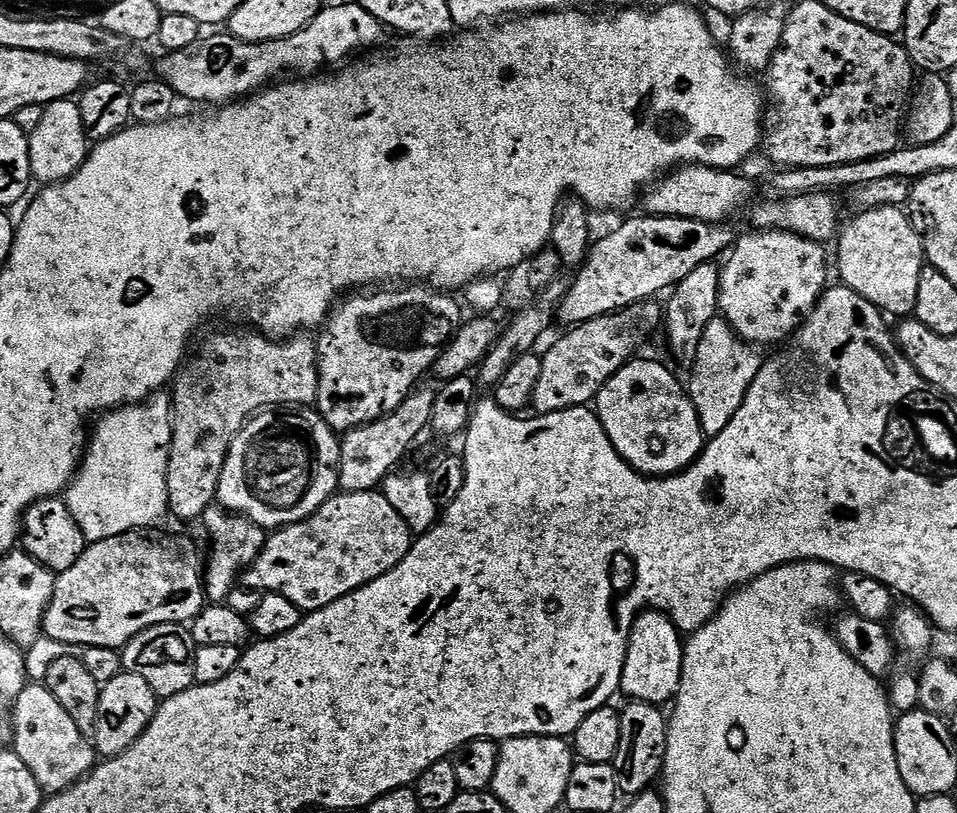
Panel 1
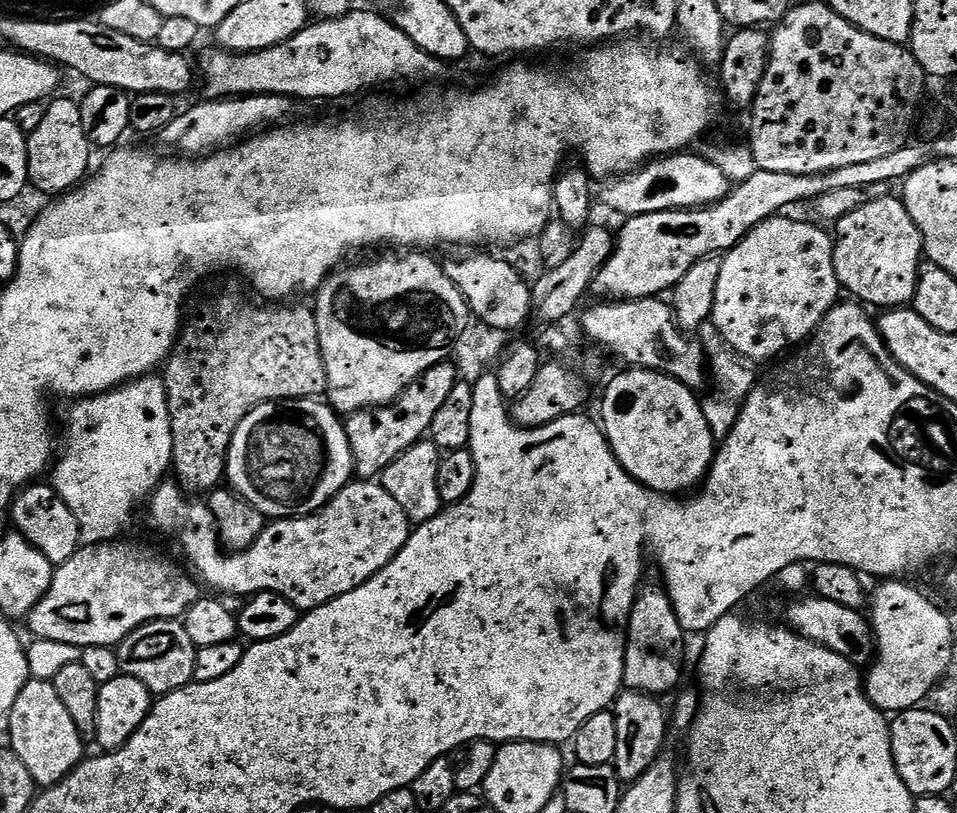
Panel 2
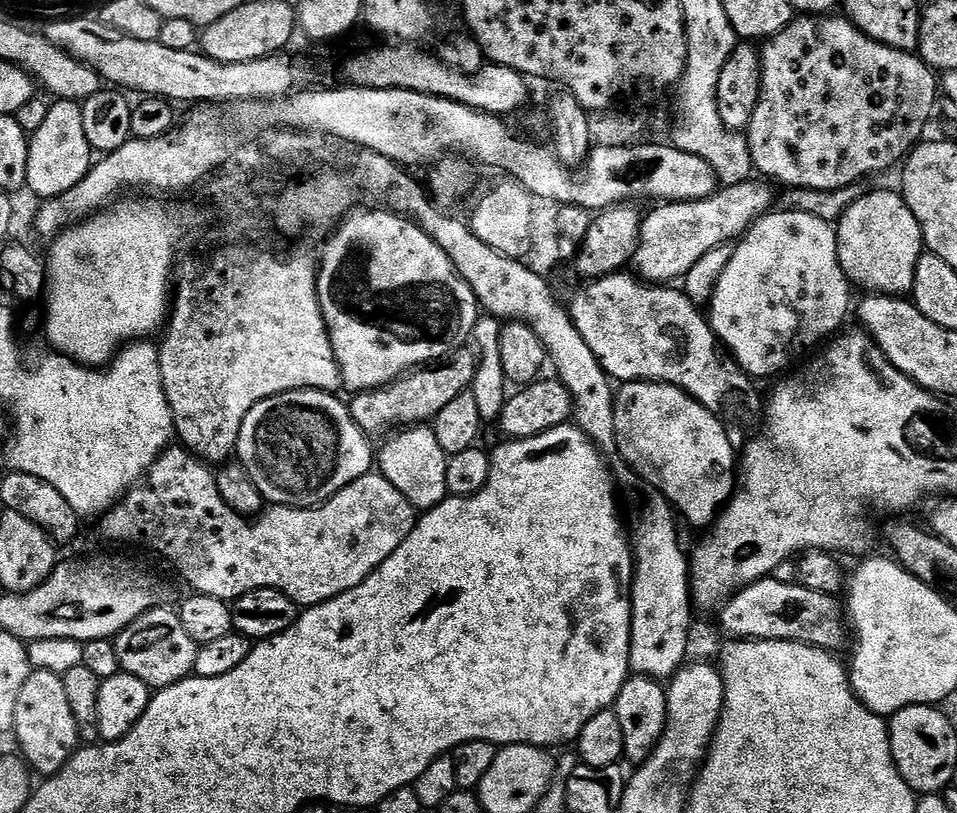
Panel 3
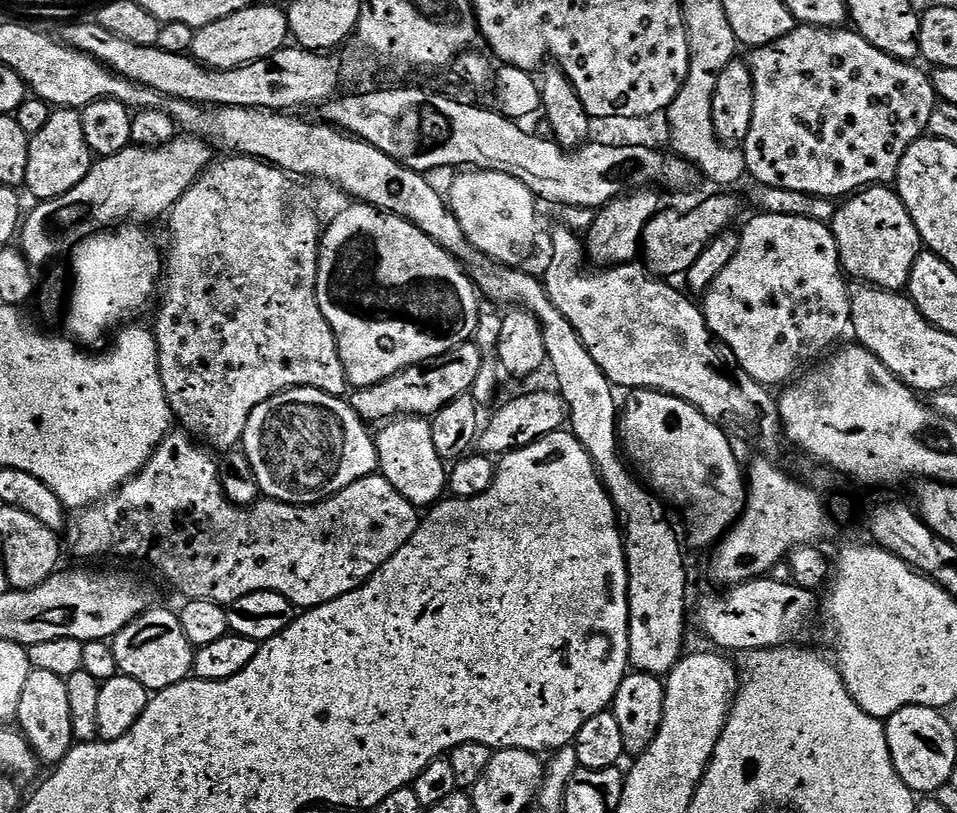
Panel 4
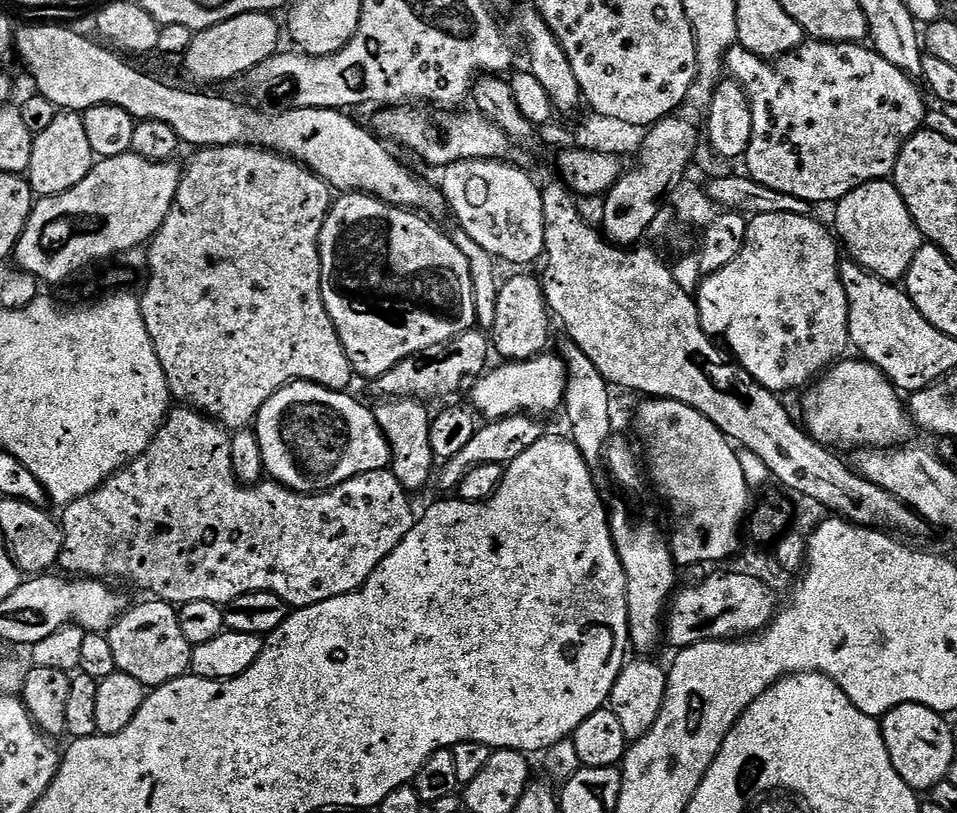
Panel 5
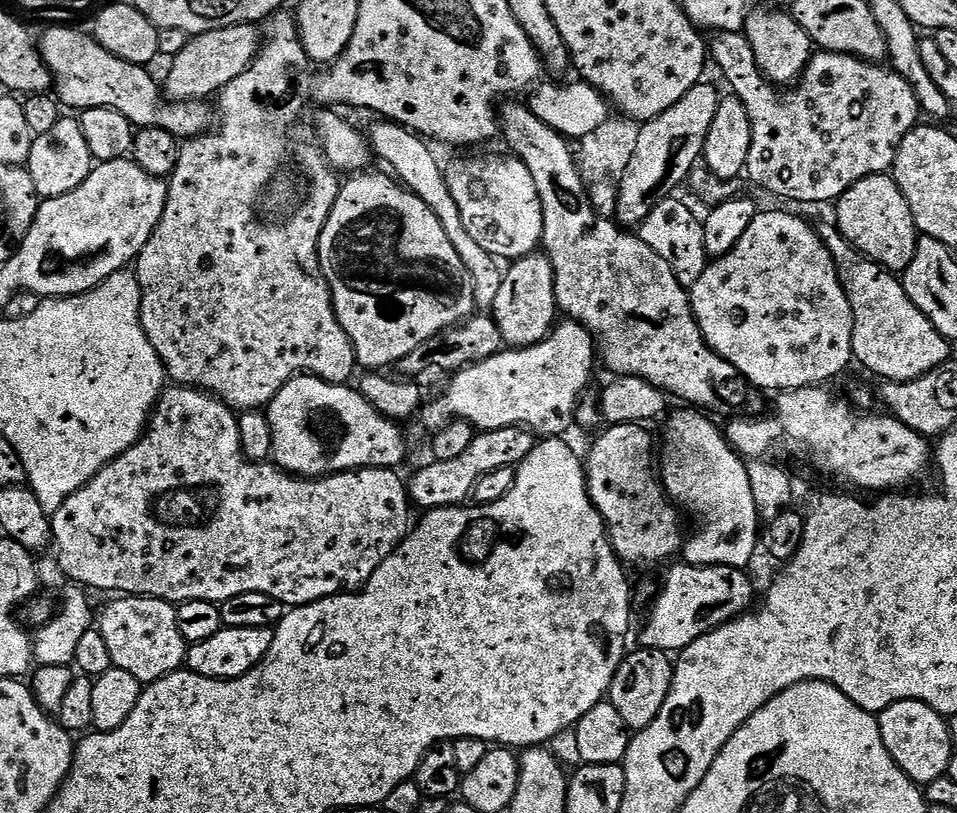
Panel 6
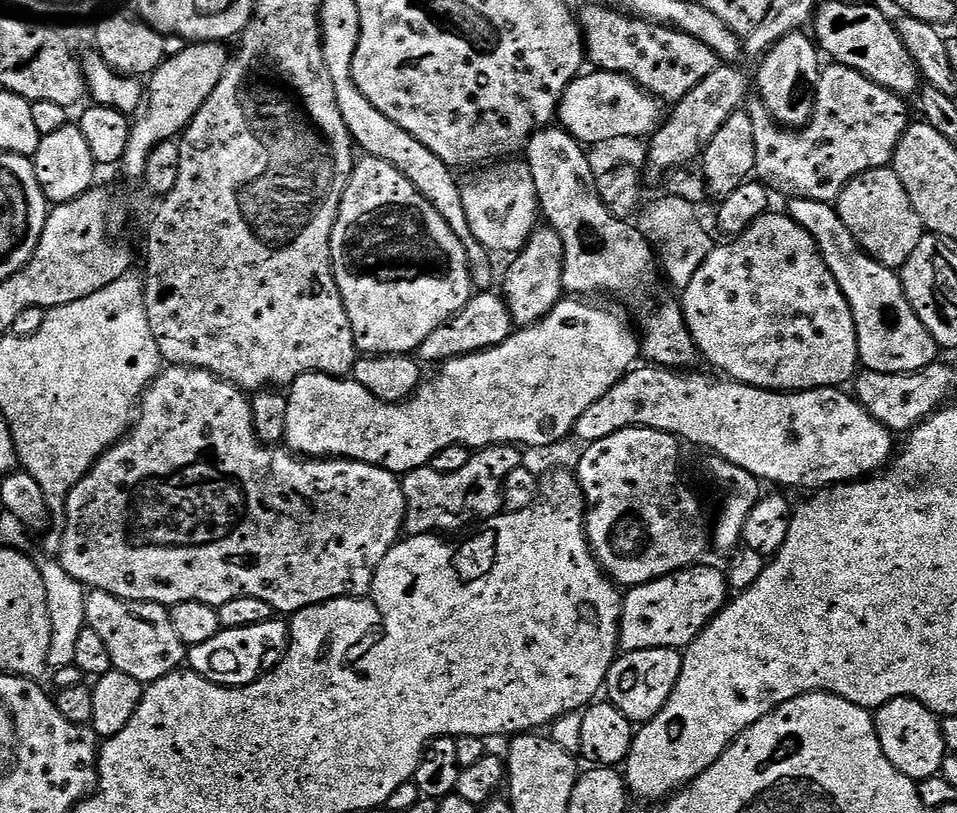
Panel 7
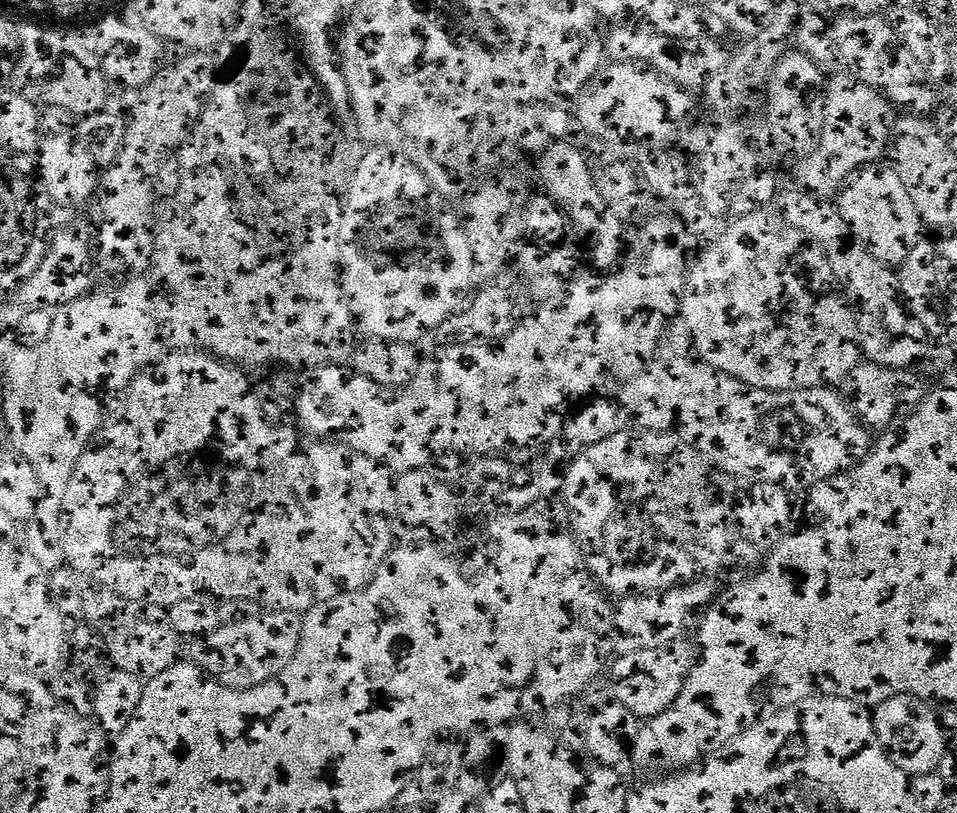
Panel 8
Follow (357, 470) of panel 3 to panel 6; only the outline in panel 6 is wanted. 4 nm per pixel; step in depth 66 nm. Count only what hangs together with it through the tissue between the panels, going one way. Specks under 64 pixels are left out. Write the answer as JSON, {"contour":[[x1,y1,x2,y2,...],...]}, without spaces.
{"contour":[[301,374,294,377,267,405,268,421,272,431,271,459,277,468,283,468,301,478,334,476,338,472,355,472,358,468,399,469,408,444,400,433,397,421,379,412,369,400,355,387,348,384,331,384,319,380,317,376]]}

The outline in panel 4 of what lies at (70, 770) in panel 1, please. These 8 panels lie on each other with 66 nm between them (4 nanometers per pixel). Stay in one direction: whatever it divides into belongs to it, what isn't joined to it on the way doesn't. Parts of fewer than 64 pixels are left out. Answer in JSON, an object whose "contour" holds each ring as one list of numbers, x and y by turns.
{"contour":[[33,668,23,687,15,716,19,731,23,732,41,765,61,764,74,743,70,722,70,698,66,698,66,679,47,670]]}

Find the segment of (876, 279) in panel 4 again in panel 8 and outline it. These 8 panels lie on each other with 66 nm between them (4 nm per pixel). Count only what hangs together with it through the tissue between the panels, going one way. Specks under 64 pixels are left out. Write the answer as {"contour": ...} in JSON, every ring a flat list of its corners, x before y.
{"contour":[[877,162,862,166,850,174,839,189,838,207,842,218,850,222,850,230,878,258,878,262,889,266,901,266,906,262,915,244,922,235,922,221,918,206,914,206,902,178,898,178,896,169,888,162]]}

